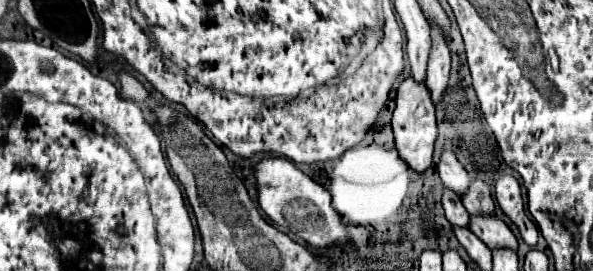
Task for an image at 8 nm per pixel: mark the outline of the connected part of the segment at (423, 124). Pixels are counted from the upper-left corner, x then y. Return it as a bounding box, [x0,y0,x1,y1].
[392,79,438,173]

